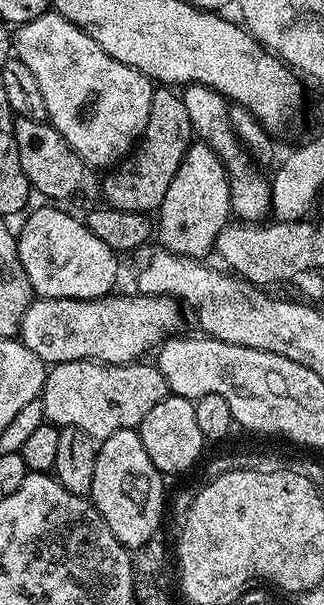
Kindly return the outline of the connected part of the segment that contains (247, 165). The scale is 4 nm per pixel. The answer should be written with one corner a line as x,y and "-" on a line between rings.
203,84
184,87
180,95
183,108
187,108
187,116
193,125
194,135
200,141
207,142
221,158
221,163
225,165
225,173
229,175
229,209
232,217
246,224
260,223
264,219
261,217
270,213
270,179
266,175
264,178
263,175
253,170
254,163
241,143
237,141
237,134
229,122
227,100
218,90
212,90

